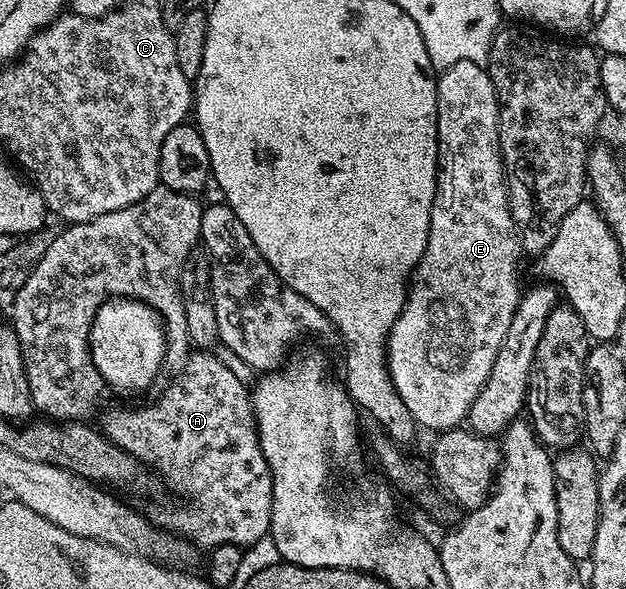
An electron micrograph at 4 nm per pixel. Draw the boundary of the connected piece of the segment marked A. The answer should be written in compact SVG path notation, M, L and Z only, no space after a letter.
M210 350L191 351L179 372L182 373L151 404L142 404L139 408L108 409L102 416L100 431L157 474L163 485L166 483L176 495L186 499L183 504L174 504L153 513L152 519L159 528L189 540L199 550L225 544L249 549L249 544L267 539L272 522L272 474L264 450L260 448L254 407L250 401L251 389Z

